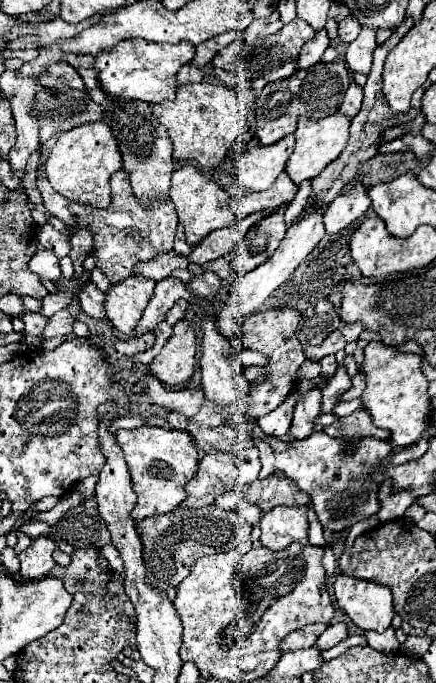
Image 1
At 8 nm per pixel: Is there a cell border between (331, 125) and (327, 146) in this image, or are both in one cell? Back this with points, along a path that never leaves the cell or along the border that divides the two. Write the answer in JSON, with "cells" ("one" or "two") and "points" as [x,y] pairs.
{"cells":"one","points":[[329,136]]}

